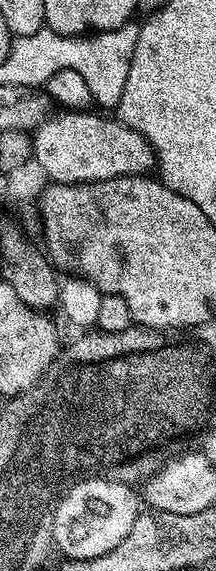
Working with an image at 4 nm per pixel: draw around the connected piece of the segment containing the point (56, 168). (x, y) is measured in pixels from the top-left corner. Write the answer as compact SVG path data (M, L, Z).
M64 110L59 114L63 115L49 117L33 132L34 162L39 162L50 182L100 183L122 175L145 175L156 166L147 138L120 123L118 118L106 119L103 113L91 115L90 110Z

